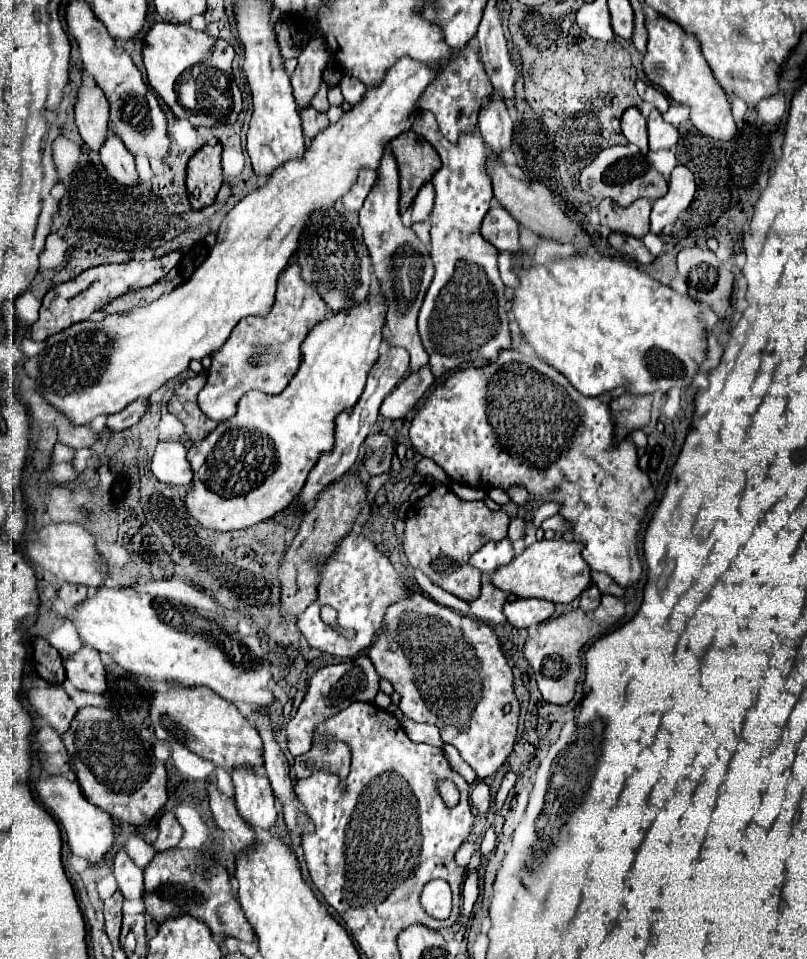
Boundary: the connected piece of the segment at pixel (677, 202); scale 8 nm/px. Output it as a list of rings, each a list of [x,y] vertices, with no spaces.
[[[678,165],[674,167],[670,181],[668,181],[670,189],[664,197],[656,199],[652,203],[652,213],[650,213],[650,231],[652,233],[662,233],[662,229],[670,223],[676,221],[678,213],[686,211],[688,205],[692,203],[694,191],[696,191],[696,183],[694,183],[694,175],[688,167]]]

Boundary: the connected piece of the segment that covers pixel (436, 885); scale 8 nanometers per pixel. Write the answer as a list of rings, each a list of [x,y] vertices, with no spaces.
[[[442,879],[428,881],[420,893],[420,905],[434,919],[440,919],[440,921],[448,919],[452,911],[450,885],[446,885],[446,881]]]

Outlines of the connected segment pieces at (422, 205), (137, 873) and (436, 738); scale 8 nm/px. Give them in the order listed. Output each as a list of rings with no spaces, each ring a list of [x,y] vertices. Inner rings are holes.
[[[426,183],[426,185],[422,185],[418,197],[414,199],[412,223],[422,223],[430,215],[432,205],[434,205],[434,187],[432,187],[432,183]]]
[[[124,849],[116,853],[114,859],[114,877],[118,881],[118,889],[126,899],[140,899],[144,893],[144,877],[142,869],[134,865]]]
[[[408,717],[402,719],[402,727],[404,731],[408,733],[408,737],[416,743],[430,743],[430,745],[436,745],[436,747],[442,747],[442,739],[440,739],[440,733],[434,725],[424,725],[424,723],[414,723],[410,721]]]

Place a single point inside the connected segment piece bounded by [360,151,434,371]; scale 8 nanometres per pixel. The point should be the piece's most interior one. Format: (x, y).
(401, 263)

